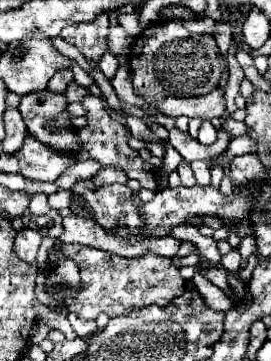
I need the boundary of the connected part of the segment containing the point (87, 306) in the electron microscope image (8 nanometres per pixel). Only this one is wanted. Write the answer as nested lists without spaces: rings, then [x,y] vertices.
[[[65,244],[61,250],[65,256],[73,258],[81,270],[81,290],[77,298],[67,298],[65,304],[83,320],[95,320],[101,312],[113,318],[149,304],[167,306],[173,298],[185,292],[185,280],[179,276],[179,270],[171,266],[171,258],[155,254],[145,254],[141,258],[121,258],[81,244]]]

